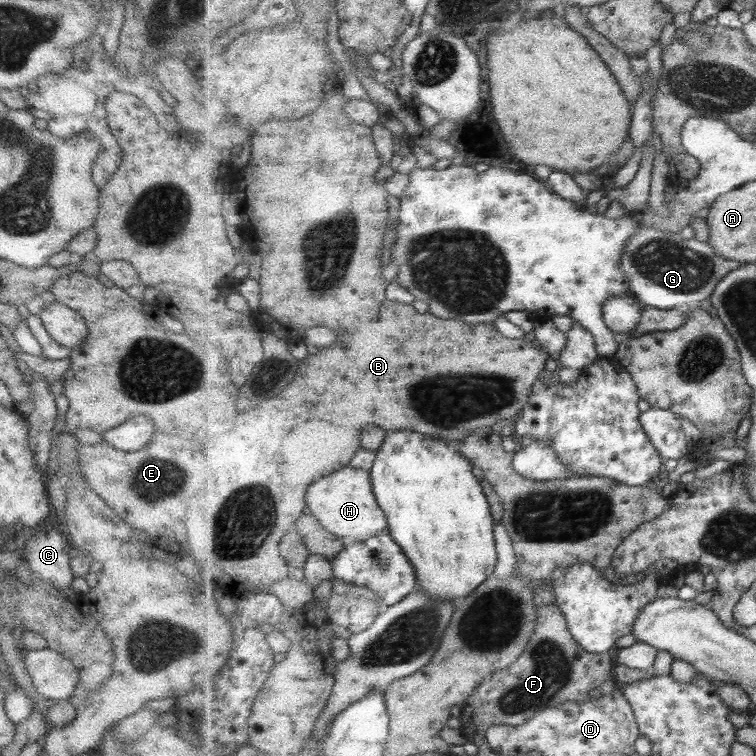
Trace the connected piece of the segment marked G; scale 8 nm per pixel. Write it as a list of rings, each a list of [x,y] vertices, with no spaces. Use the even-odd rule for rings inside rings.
[[[641,225],[627,241],[623,261],[620,261],[625,278],[631,282],[631,294],[637,299],[657,309],[683,311],[696,308],[707,298],[711,299],[719,282],[743,264],[719,256],[707,242],[696,238],[685,239],[680,233],[647,225]]]

